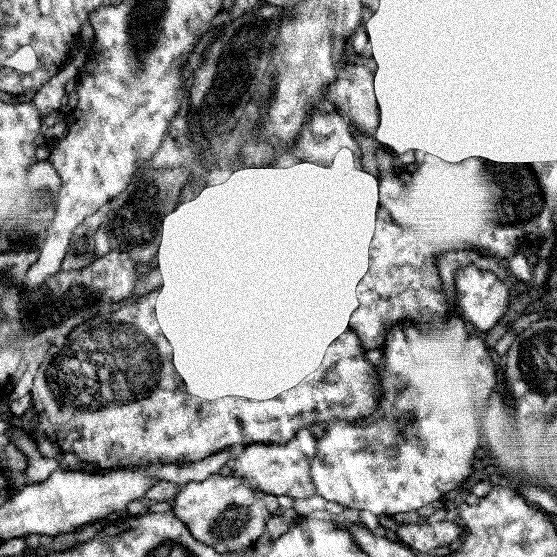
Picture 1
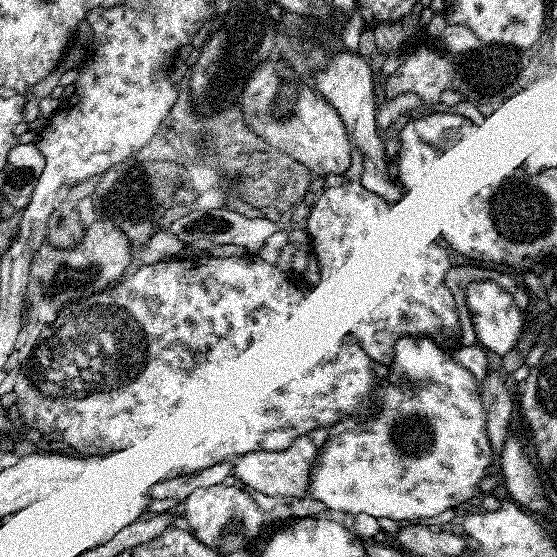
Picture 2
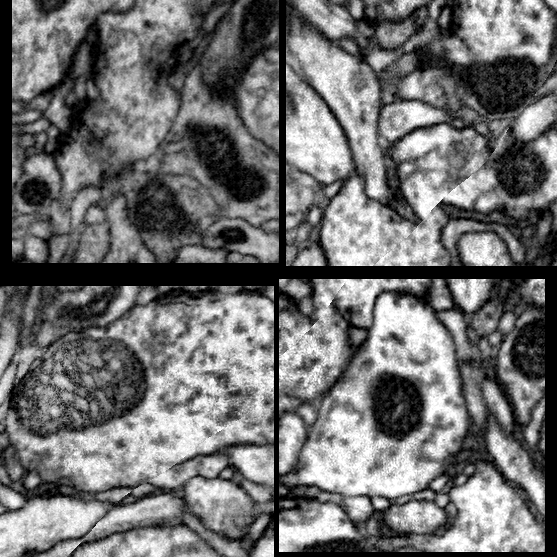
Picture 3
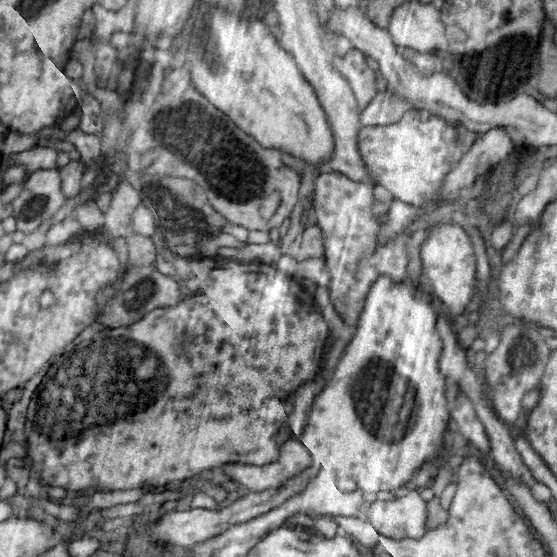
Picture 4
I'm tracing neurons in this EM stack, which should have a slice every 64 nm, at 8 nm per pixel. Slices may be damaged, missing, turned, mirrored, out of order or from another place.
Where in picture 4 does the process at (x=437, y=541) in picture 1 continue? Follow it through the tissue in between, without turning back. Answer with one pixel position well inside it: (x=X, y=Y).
(x=405, y=517)

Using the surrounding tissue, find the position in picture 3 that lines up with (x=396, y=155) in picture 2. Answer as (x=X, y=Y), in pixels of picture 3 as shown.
(x=404, y=167)

